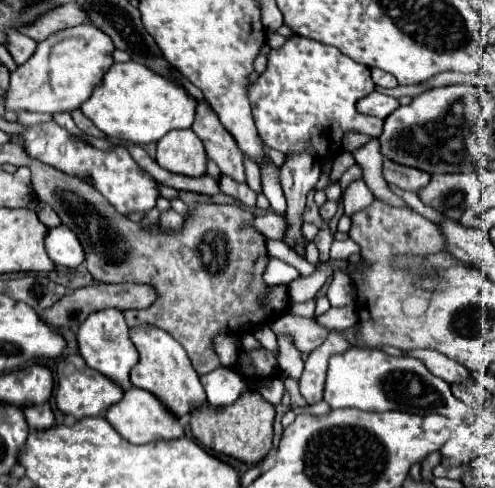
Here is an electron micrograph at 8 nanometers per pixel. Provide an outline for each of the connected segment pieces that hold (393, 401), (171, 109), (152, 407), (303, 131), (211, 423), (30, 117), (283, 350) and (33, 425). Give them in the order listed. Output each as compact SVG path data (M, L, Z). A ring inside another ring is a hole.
M352 348L330 358L324 400L330 408L358 408L364 412L402 410L420 416L442 414L446 418L462 418L466 412L466 404L452 394L450 384L434 376L418 358L388 356L366 348Z
M124 62L124 64L114 64L102 78L100 86L92 90L92 96L80 106L82 114L94 122L98 130L102 130L108 138L118 140L118 142L132 142L132 144L150 144L158 142L164 134L170 130L180 130L180 128L190 128L194 122L194 112L196 112L196 100L190 98L182 88L178 88L174 82L168 82L166 78L160 78L156 72L148 70L146 66L140 66L136 62Z
M142 388L126 390L124 398L106 414L106 420L122 434L122 438L132 444L148 444L156 440L174 440L184 436L184 426L180 424L180 420L164 404L160 404L156 396Z
M294 34L290 40L286 40L284 46L270 50L266 70L256 78L256 82L248 86L248 98L250 98L258 134L270 148L290 154L290 152L298 152L310 146L318 158L332 158L342 148L342 142L340 142L342 132L354 130L354 132L370 134L372 138L380 136L384 122L372 116L364 116L356 112L354 108L356 100L370 94L372 90L374 90L374 82L370 78L368 66L354 62L352 58L348 58L334 46Z
M242 392L234 404L224 406L222 410L214 406L194 408L190 414L190 430L204 446L226 456L234 456L242 462L256 464L264 460L272 448L274 416L276 410L266 398L262 398L258 392Z
M26 111L20 112L17 119L24 126L32 126L34 124L46 123L54 120L53 116L50 114L41 114Z
M278 336L278 348L280 348L280 358L278 358L280 368L288 372L288 376L298 380L304 366L304 362L300 360L300 352L292 346L292 340L288 336Z
M48 402L40 406L24 408L24 416L26 416L30 430L48 430L54 426L54 412Z

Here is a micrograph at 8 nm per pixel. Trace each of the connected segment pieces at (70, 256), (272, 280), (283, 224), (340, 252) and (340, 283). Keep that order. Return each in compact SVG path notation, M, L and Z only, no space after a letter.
M60 224L56 228L48 228L44 246L46 246L46 254L50 256L50 260L56 266L76 268L78 264L84 262L84 250L82 250L76 234L64 224Z
M272 258L272 262L268 264L268 270L264 272L264 282L268 282L268 284L280 284L280 282L284 282L282 278L298 278L298 276L300 274L298 274L296 268L288 266L282 260Z
M266 212L256 216L256 224L254 224L266 238L272 240L284 240L286 230L288 230L288 220L286 216L278 216L276 212Z
M350 238L345 241L334 240L330 249L330 258L333 260L347 260L351 255L359 253L359 245Z
M337 270L326 294L332 307L344 307L356 300L356 287L350 277Z

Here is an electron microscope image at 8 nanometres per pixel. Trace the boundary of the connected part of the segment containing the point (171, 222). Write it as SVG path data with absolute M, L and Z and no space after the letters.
M170 208L170 210L166 210L166 212L160 214L160 224L166 230L178 230L182 226L182 216Z

